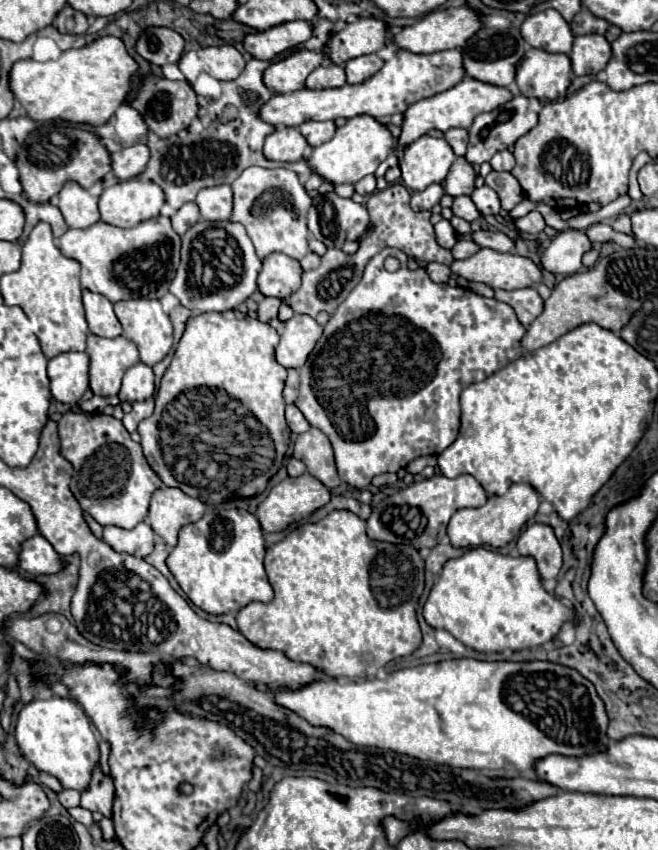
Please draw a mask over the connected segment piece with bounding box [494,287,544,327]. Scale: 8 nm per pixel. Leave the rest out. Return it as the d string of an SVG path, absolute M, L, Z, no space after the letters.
M524 287L524 289L514 289L514 291L498 289L494 297L502 303L508 303L524 327L528 327L542 313L542 305L544 305L542 297L538 295L534 287Z

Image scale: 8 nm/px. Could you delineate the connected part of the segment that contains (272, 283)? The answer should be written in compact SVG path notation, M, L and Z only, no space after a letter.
M272 253L264 259L258 275L258 287L266 297L290 297L300 287L302 267L296 259L284 253Z

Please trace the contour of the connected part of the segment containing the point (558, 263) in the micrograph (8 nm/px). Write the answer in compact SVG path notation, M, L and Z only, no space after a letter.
M560 231L544 249L540 265L554 275L572 275L582 269L582 255L590 249L590 239L582 231Z

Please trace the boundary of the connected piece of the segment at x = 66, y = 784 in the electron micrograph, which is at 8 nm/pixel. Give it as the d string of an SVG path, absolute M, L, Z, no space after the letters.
M48 697L28 703L18 715L16 743L22 755L38 771L56 777L62 789L76 789L76 791L88 789L92 771L100 759L98 741L94 737L94 731L90 729L90 721L74 699Z

